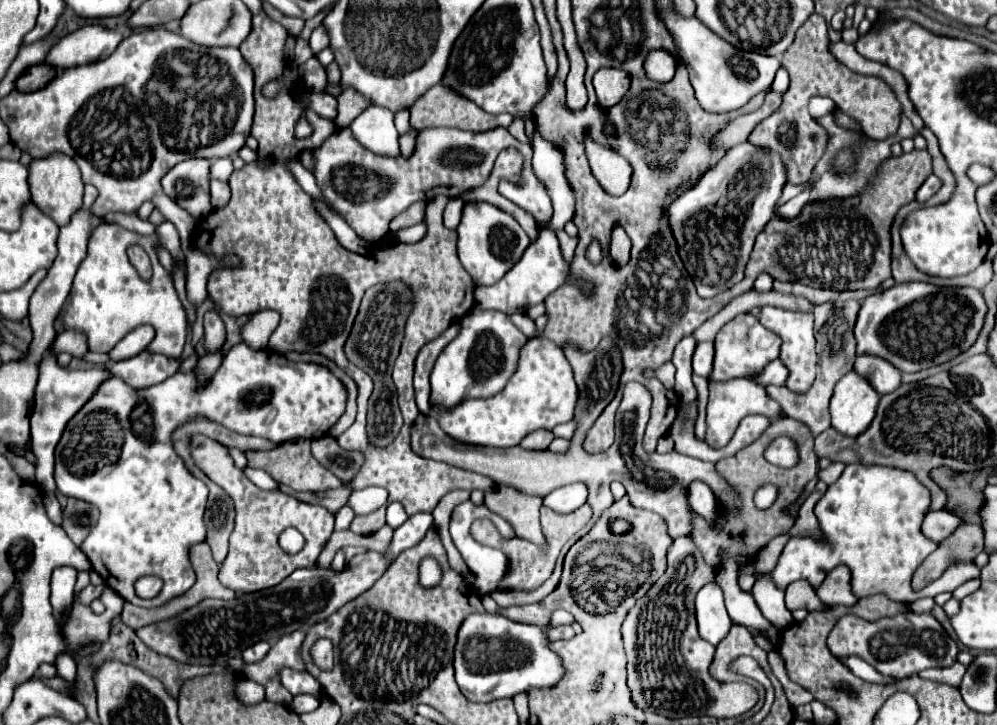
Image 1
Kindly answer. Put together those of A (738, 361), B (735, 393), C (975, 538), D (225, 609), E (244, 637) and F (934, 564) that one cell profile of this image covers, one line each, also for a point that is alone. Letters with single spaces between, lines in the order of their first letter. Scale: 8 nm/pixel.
A
B
C F
D E

